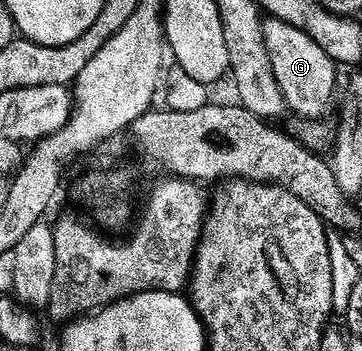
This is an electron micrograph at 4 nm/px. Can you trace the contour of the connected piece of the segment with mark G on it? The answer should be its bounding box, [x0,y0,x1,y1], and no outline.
[265,18,339,120]

